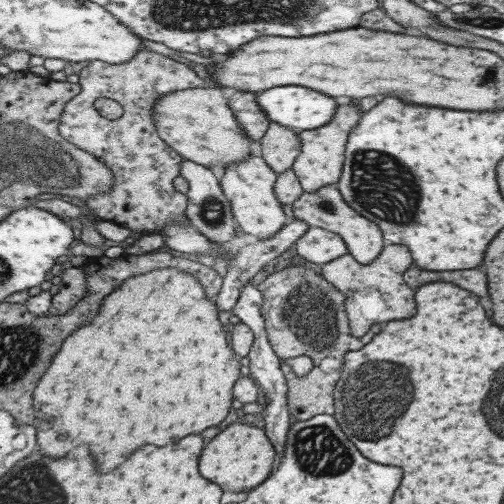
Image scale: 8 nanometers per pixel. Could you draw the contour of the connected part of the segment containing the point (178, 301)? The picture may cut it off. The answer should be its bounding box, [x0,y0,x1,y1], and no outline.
[34,268,244,474]

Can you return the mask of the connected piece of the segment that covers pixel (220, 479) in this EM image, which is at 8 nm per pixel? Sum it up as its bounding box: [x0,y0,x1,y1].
[201,422,278,492]

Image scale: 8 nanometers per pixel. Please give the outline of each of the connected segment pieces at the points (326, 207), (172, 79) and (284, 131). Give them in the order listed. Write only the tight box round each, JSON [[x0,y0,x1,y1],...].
[[292,184,383,265],[60,49,209,234],[258,122,301,175]]

